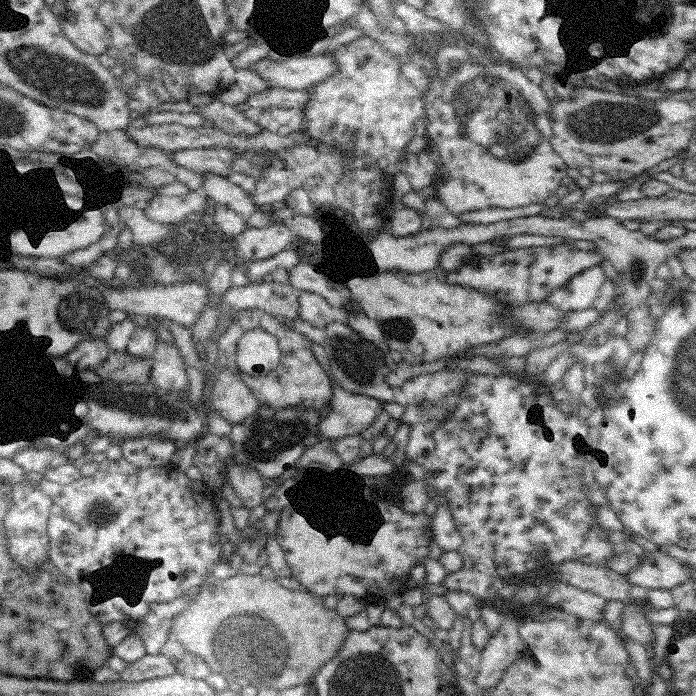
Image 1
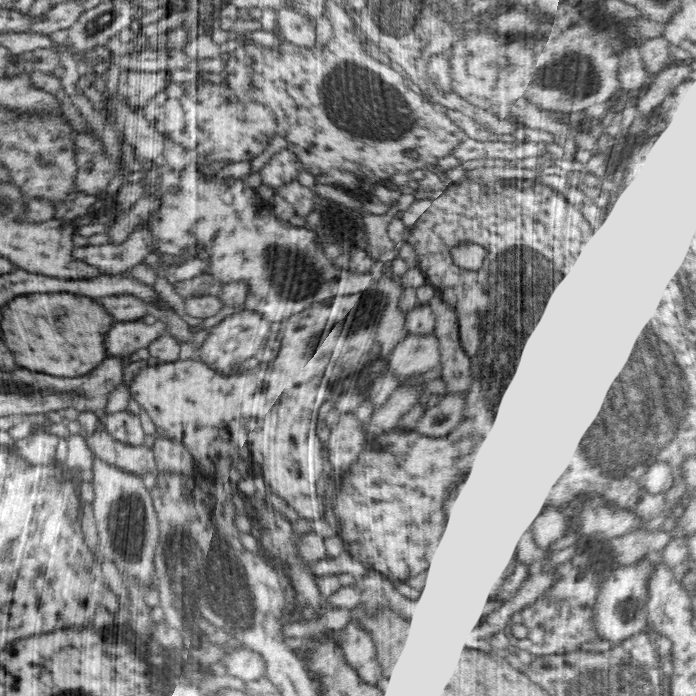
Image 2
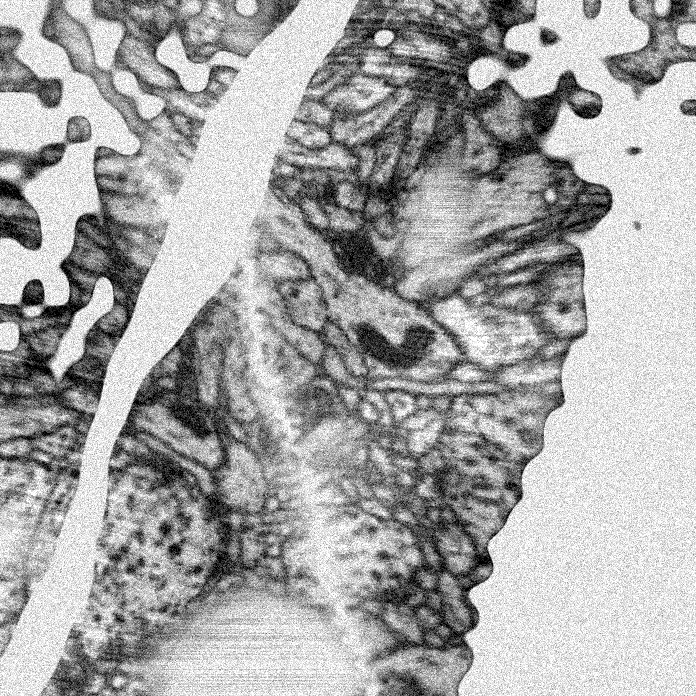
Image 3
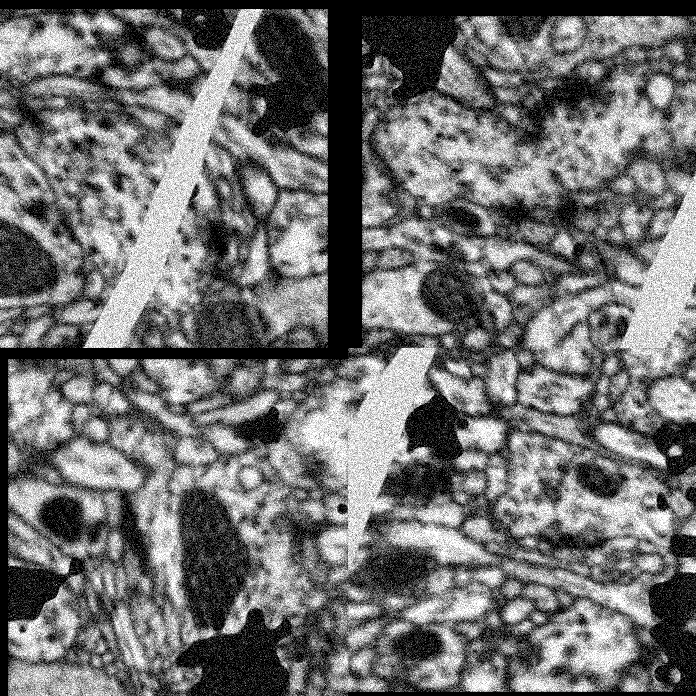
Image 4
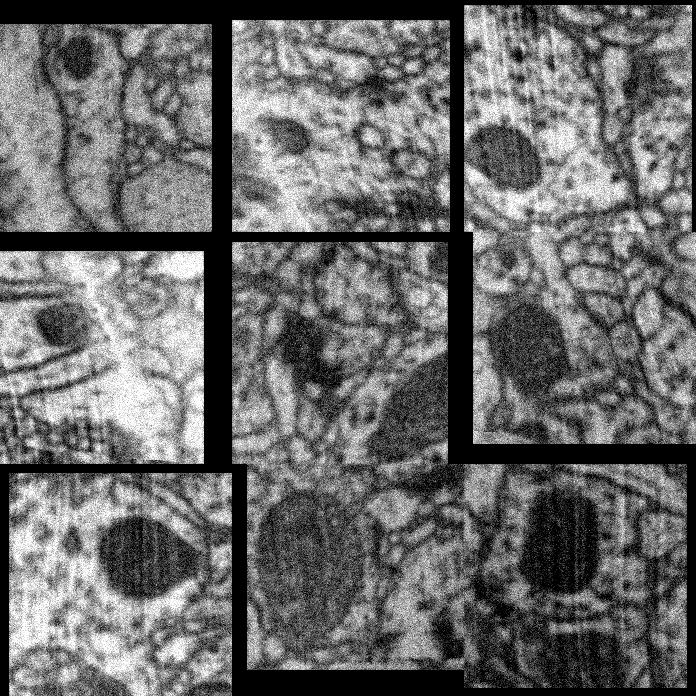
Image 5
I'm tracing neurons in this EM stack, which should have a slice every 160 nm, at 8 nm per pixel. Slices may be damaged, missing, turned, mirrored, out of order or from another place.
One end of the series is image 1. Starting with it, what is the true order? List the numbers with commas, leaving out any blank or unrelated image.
1, 3, 4, 5, 2

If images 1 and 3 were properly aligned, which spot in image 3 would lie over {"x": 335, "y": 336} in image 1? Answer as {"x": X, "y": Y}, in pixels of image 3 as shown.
{"x": 330, "y": 332}

